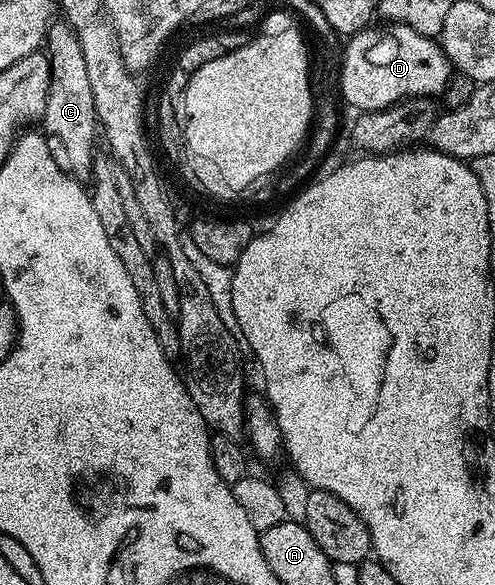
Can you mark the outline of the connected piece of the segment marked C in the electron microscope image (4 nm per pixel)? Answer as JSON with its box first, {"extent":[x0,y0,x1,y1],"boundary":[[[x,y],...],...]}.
{"extent":[41,20,97,180],"boundary":[[[66,20],[52,21],[47,29],[45,54],[51,67],[51,83],[45,100],[45,112],[41,119],[41,126],[44,126],[42,129],[50,135],[58,149],[59,146],[63,149],[61,158],[67,173],[80,180],[90,179],[93,159],[97,154],[95,151],[97,119],[93,104],[93,88],[89,72],[85,72],[85,56],[81,56],[81,44]]]}

